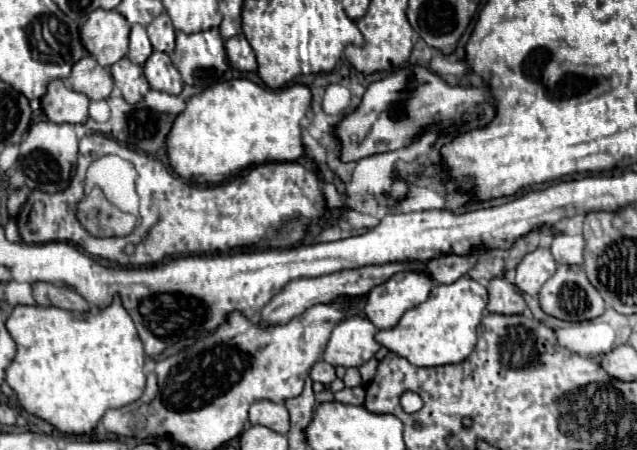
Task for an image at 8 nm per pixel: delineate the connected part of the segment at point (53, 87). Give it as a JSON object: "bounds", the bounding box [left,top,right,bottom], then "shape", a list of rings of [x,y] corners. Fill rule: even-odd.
{"bounds":[41,79,89,123],"shape":[[[53,79],[41,99],[41,107],[51,123],[85,123],[89,99],[69,89],[65,81]]]}

